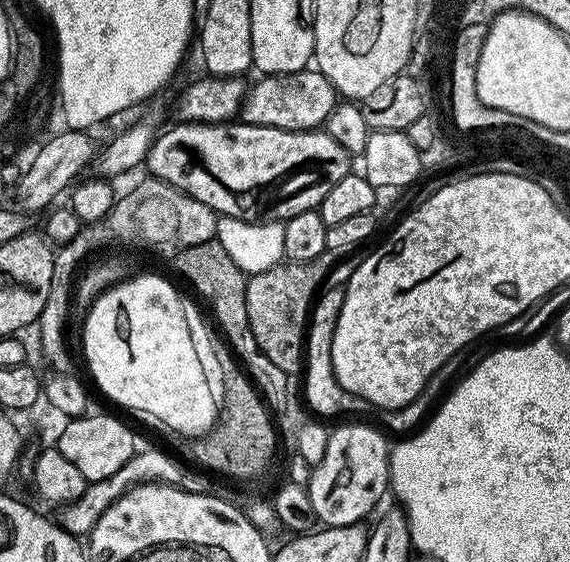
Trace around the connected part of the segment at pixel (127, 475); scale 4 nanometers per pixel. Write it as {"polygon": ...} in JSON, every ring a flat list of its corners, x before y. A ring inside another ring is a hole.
{"polygon":[[155,447,149,448,148,451,136,450,135,456,129,461,125,461,125,465,121,465,121,469,117,469,117,473,113,473,113,477,105,477,101,481,88,483,85,493,81,493,81,497,77,501,66,504,60,510,63,512,57,515,57,522,71,535,90,536,97,521,101,521,101,515,125,492,142,483,168,483,171,487,179,487,183,491,206,492,208,490,206,477,208,478,208,476,198,470,195,471,190,471,185,464,178,463,173,456,166,455,165,452,158,451]]}

